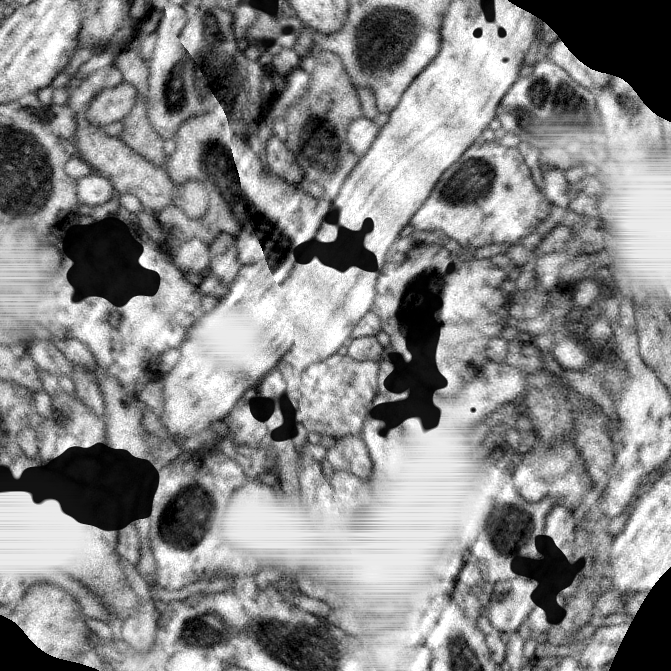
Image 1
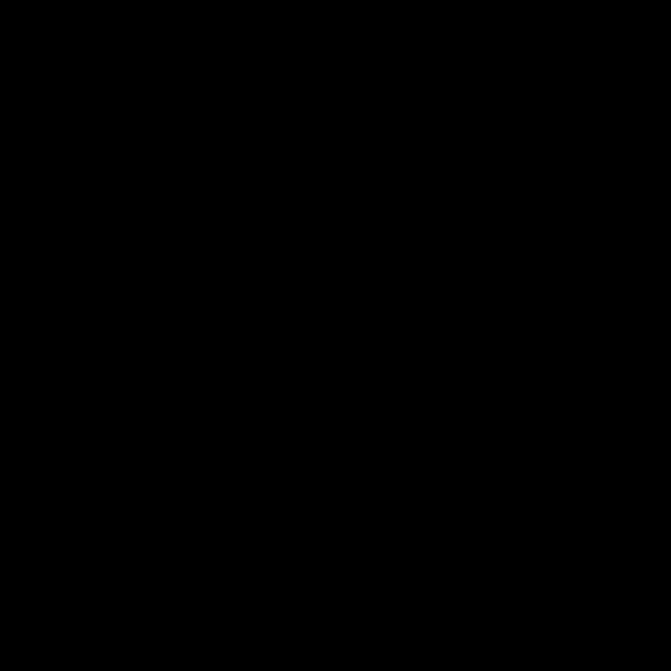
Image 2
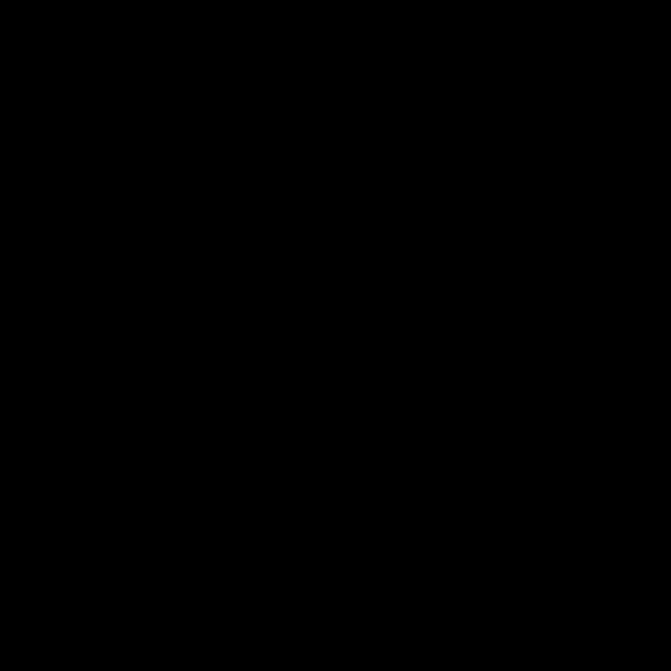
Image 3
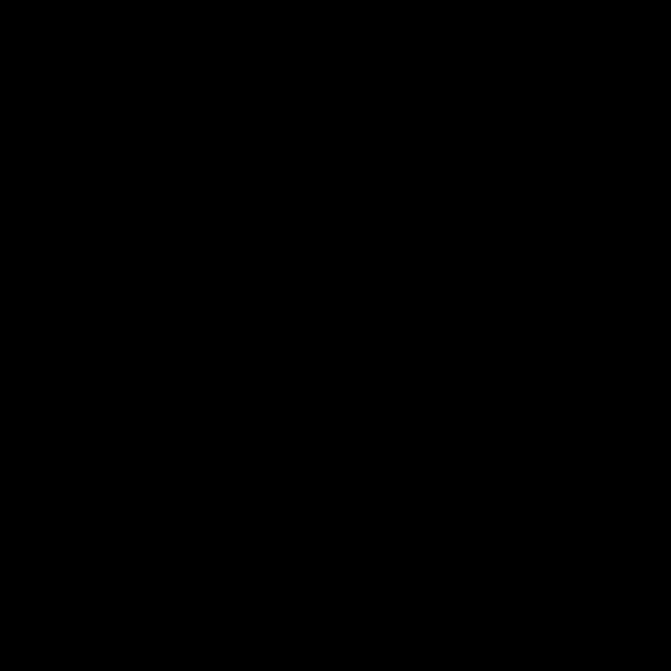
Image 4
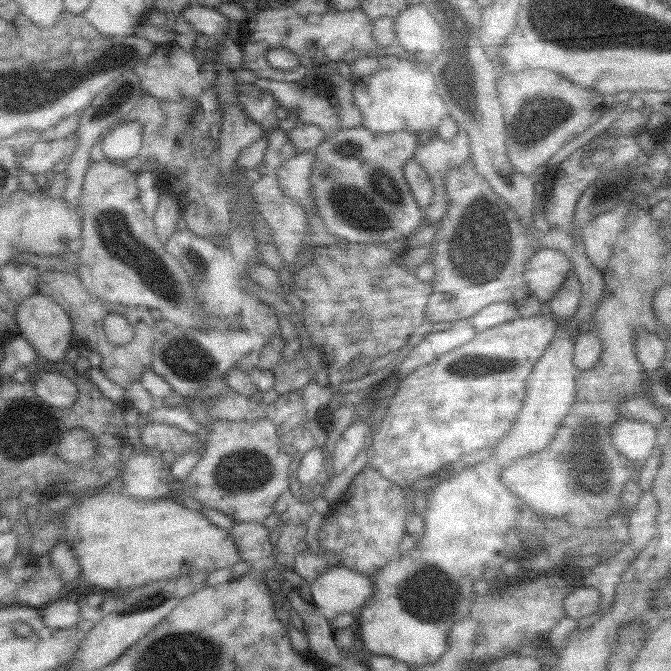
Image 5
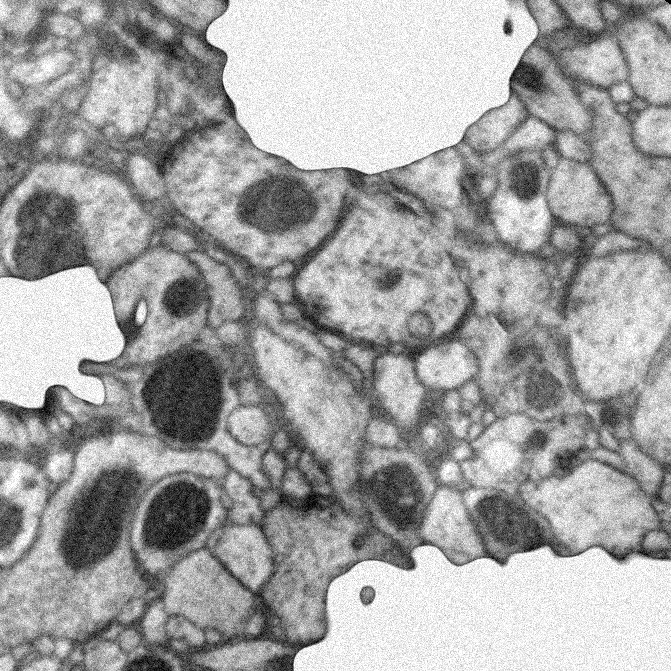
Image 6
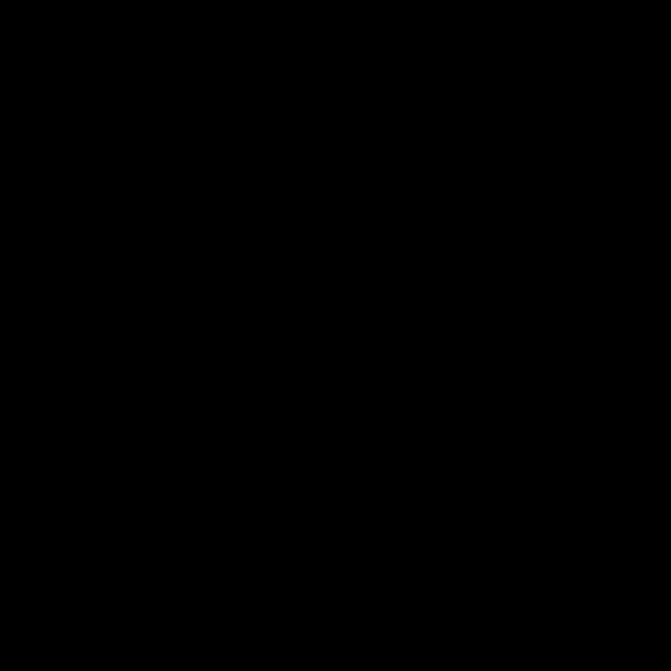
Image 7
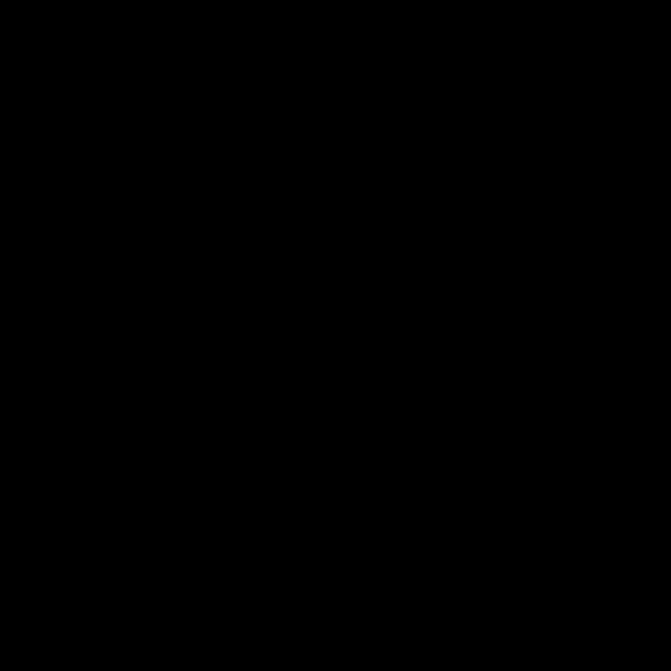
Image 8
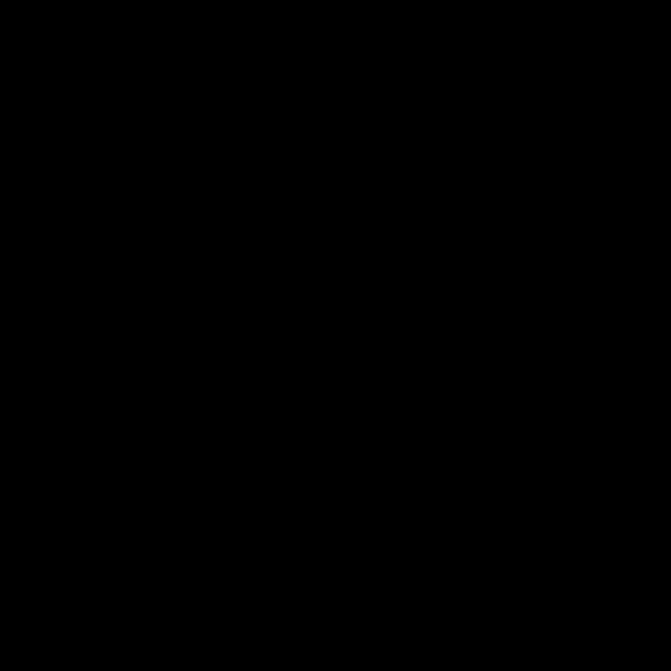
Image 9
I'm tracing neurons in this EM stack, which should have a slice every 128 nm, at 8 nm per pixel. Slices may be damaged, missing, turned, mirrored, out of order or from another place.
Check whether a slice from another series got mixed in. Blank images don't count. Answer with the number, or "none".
6

